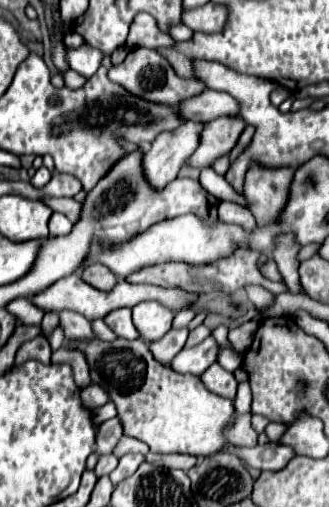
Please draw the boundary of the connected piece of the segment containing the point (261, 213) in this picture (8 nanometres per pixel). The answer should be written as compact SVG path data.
M260 165L250 167L244 183L244 197L260 227L276 223L282 215L288 203L292 175L292 169L266 169Z

